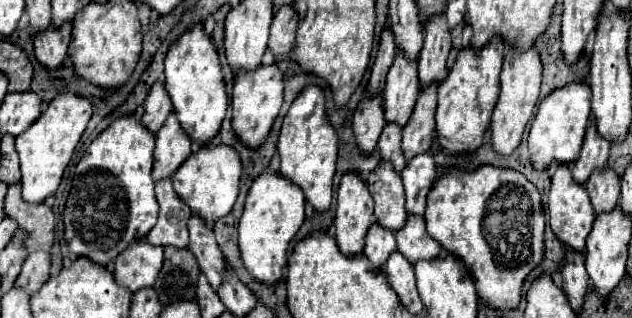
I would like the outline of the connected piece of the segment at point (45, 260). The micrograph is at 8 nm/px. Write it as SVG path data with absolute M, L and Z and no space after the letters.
M42 251L34 253L24 261L16 285L20 285L22 289L28 289L28 295L32 297L40 289L40 285L44 285L44 281L48 281L48 277L50 277L48 271L50 271L50 255L42 253Z

